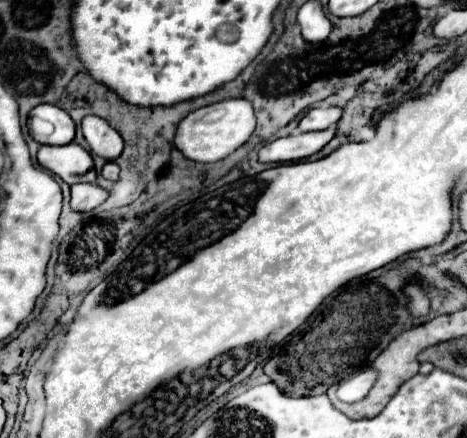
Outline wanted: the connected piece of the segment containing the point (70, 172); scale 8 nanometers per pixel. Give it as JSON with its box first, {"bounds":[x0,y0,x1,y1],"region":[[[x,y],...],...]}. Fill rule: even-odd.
{"bounds":[38,144,96,184],"region":[[[68,144],[62,148],[54,146],[40,146],[38,162],[42,168],[58,174],[66,184],[78,182],[96,182],[96,170],[92,156],[78,144]]]}

